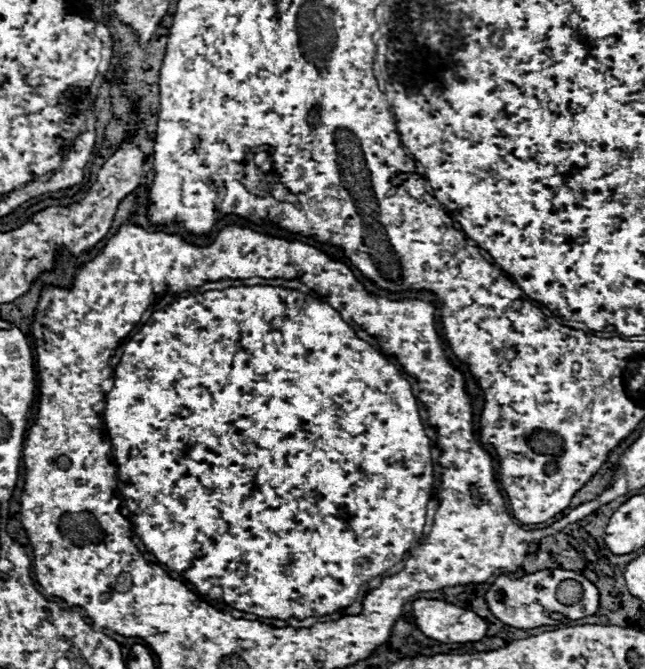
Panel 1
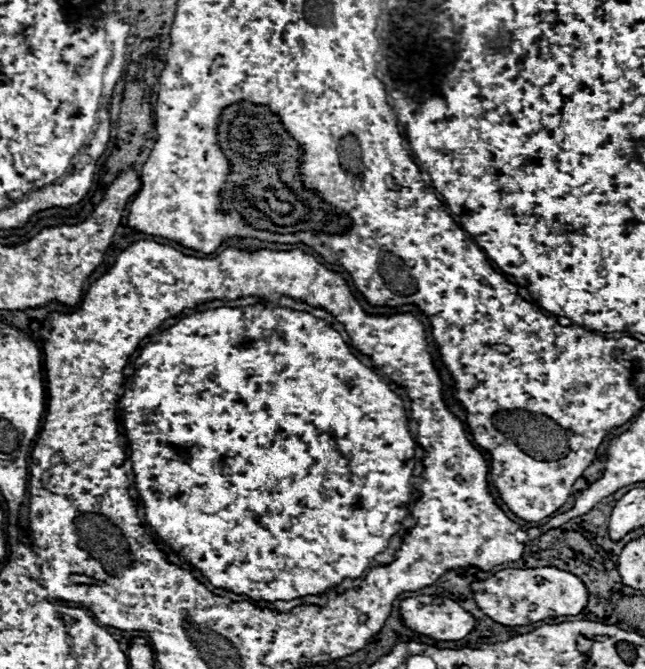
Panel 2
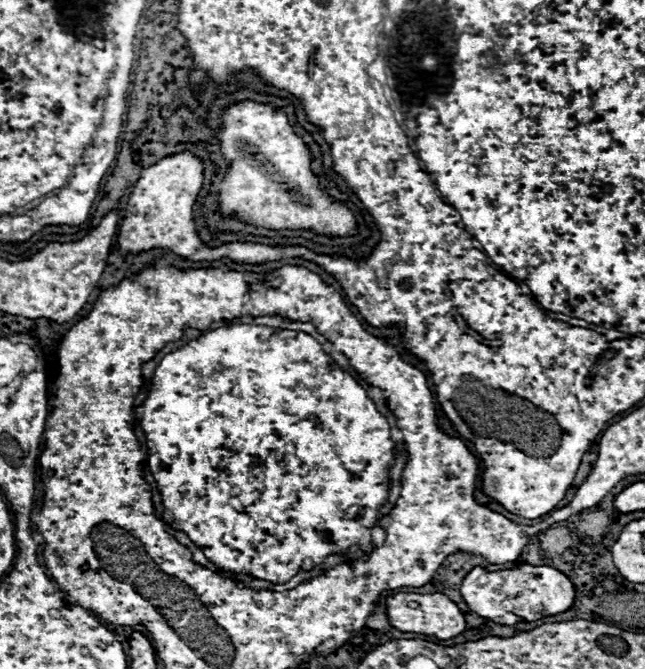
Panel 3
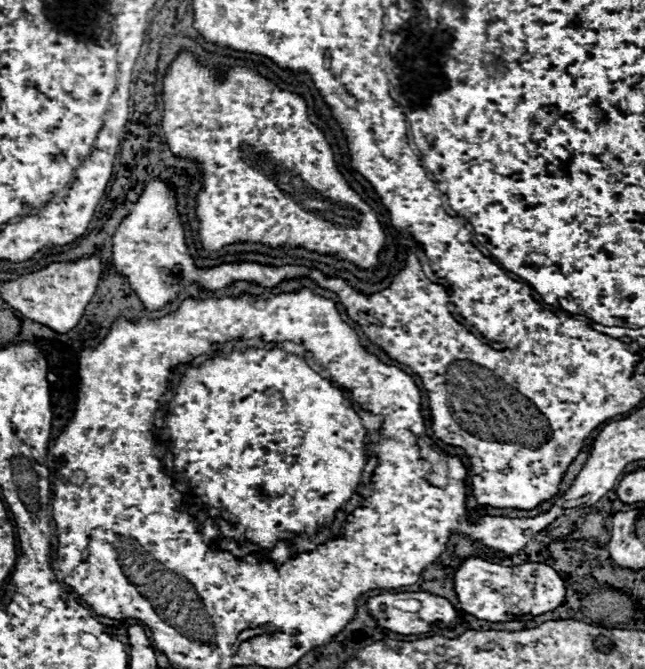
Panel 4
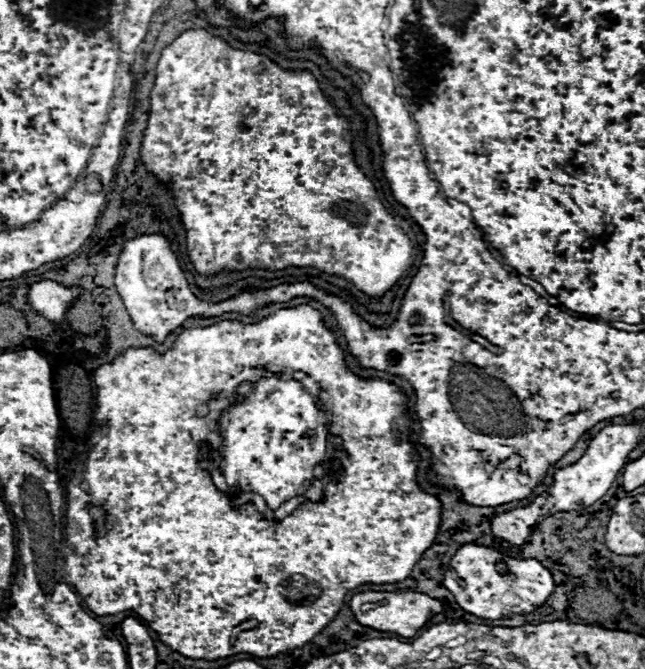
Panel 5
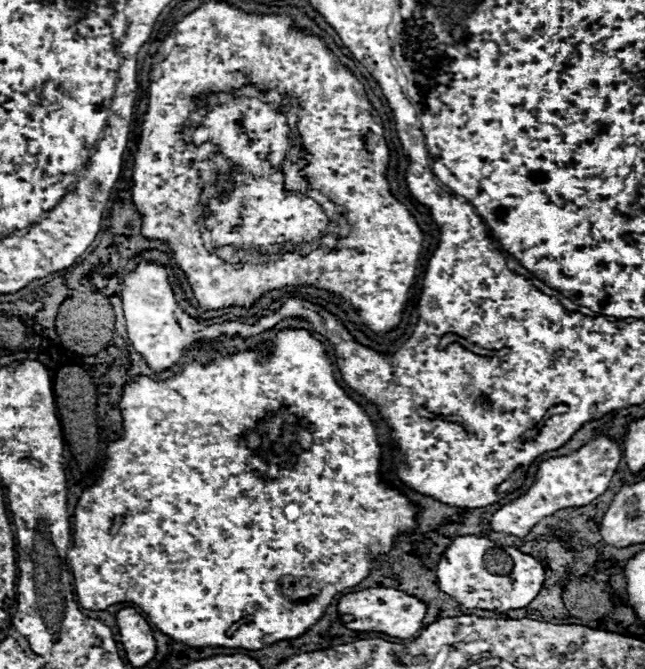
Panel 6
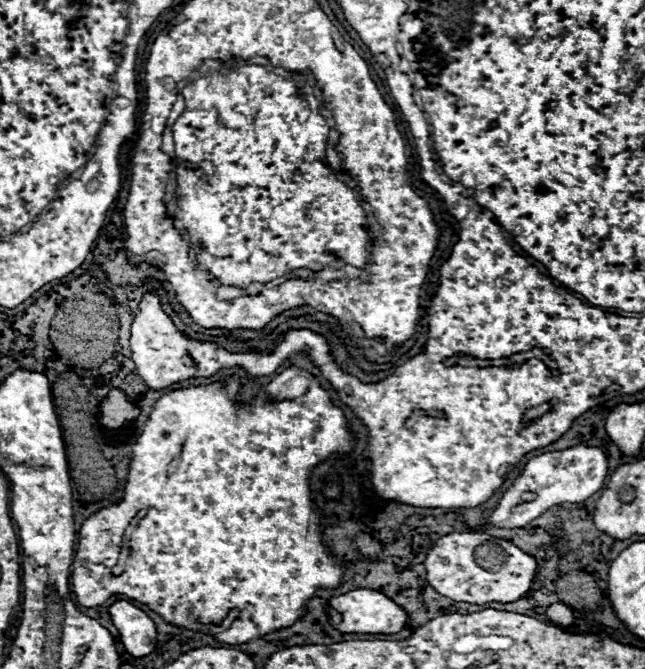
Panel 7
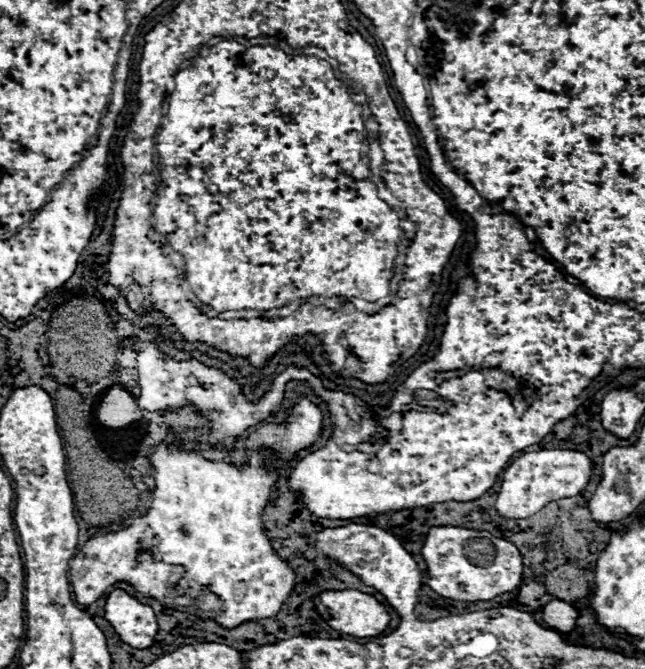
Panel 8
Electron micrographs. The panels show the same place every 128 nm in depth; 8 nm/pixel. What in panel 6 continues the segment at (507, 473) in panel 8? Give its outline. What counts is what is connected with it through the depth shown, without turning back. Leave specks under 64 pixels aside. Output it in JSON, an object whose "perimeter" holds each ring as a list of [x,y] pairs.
{"perimeter":[[[602,436],[598,440],[584,444],[580,450],[568,456],[542,460],[536,468],[534,484],[520,498],[512,500],[510,504],[504,504],[494,512],[490,520],[491,529],[494,532],[506,532],[524,538],[542,518],[554,514],[556,510],[570,506],[588,506],[592,500],[606,492],[620,458],[622,456],[618,444],[608,436]]]}

